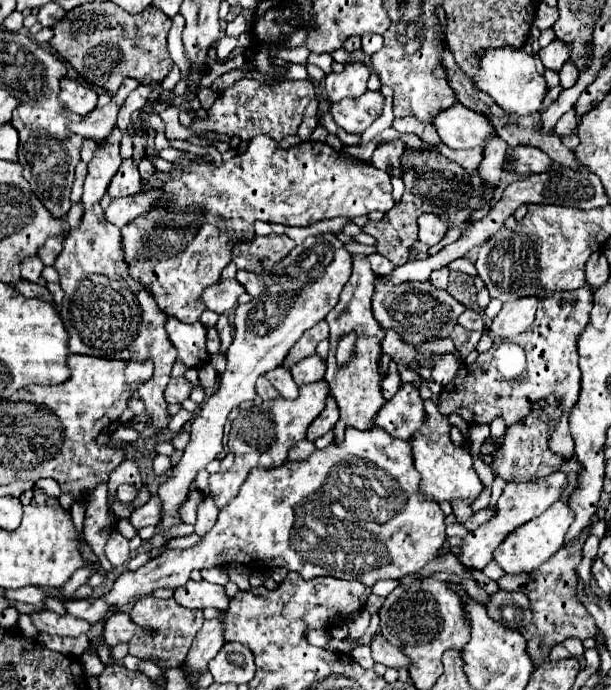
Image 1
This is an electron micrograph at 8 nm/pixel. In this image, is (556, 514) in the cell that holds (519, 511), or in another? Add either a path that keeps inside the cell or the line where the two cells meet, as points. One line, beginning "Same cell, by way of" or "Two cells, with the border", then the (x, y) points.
Two cells, with the border (507, 536), (515, 531), (517, 527), (522, 527), (525, 523), (531, 522), (535, 517), (539, 517), (539, 515), (547, 511), (553, 503), (561, 500)

